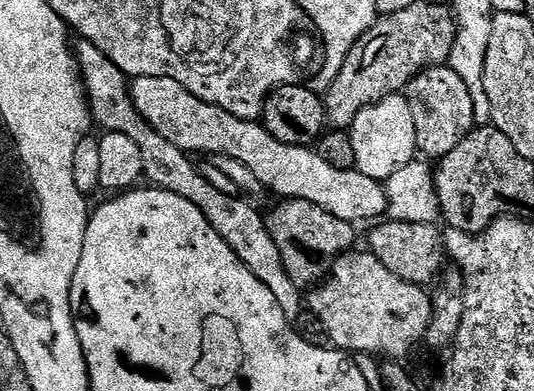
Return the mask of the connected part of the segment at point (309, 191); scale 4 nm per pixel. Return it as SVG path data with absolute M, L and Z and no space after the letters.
M139 75L132 80L131 90L135 109L139 109L147 125L151 125L155 133L167 137L171 145L194 156L222 155L243 161L243 165L247 165L247 169L251 169L251 173L259 177L266 192L274 191L281 195L277 197L282 200L311 201L311 205L319 205L319 209L354 225L360 225L364 219L380 220L388 212L389 196L378 180L367 177L356 169L345 170L327 164L317 155L316 150L308 146L287 145L271 137L271 133L267 133L260 122L240 119L227 113L227 109L219 105L211 105L195 97L195 93L183 89L183 85L179 85L179 81L171 81L171 77Z

